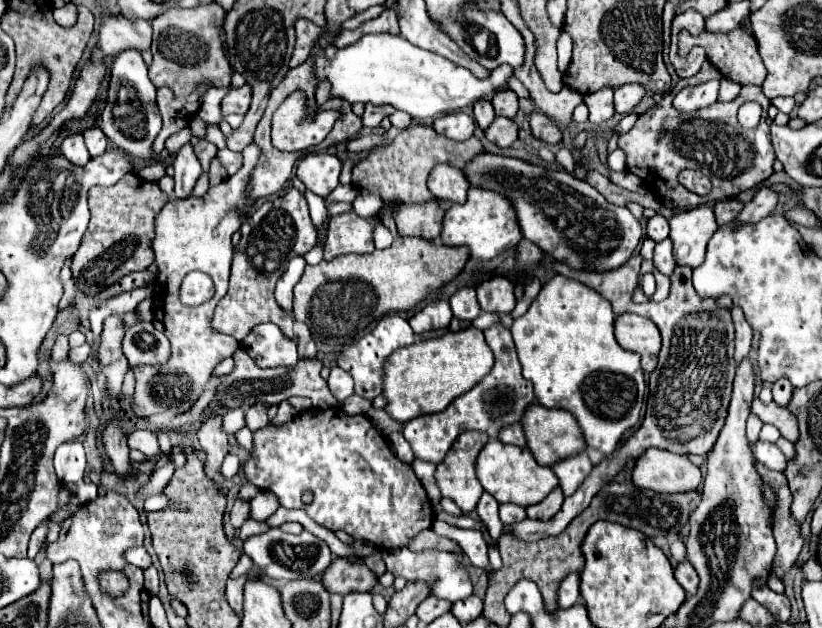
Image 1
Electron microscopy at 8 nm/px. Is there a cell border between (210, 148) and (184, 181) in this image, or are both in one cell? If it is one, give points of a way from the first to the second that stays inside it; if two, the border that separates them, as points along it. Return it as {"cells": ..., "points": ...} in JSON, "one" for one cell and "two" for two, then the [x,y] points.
{"cells":"two","points":[[193,144],[194,151],[196,152],[196,157],[200,160],[200,163],[202,164],[203,172]]}

